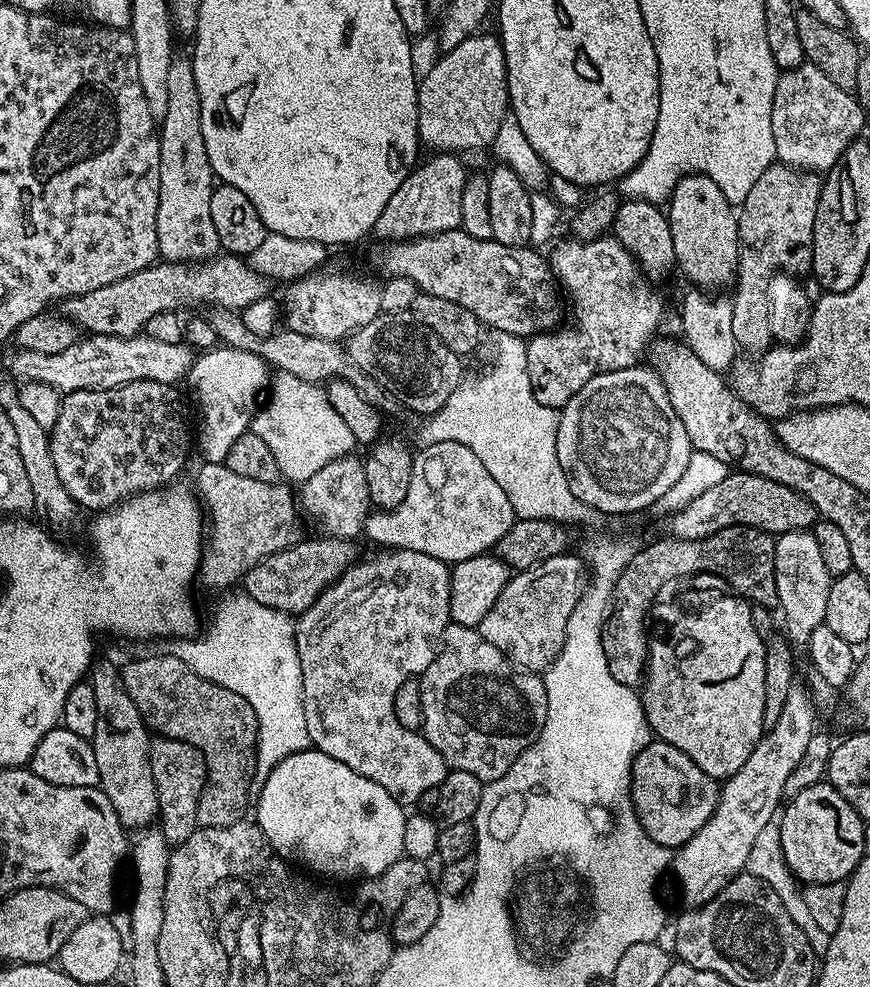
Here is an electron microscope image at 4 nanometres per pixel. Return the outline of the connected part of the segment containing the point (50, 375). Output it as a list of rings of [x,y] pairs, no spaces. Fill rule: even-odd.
[[[88,334],[83,338],[78,338],[74,346],[66,346],[62,354],[38,354],[23,350],[15,354],[17,356],[9,362],[8,368],[17,376],[15,377],[17,381],[42,382],[46,386],[57,388],[61,394],[78,390],[122,388],[130,382],[139,380],[153,380],[175,385],[187,377],[194,359],[193,349],[187,343],[158,342],[146,334],[138,336]]]

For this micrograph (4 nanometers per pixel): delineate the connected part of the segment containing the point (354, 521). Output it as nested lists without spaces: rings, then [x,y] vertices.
[[[349,454],[338,458],[334,462],[326,462],[318,474],[310,474],[308,480],[303,481],[298,488],[298,504],[305,513],[309,512],[318,523],[321,524],[323,531],[330,536],[339,536],[341,540],[350,540],[359,537],[364,530],[364,519],[368,517],[370,509],[373,507],[370,498],[370,489],[366,486],[366,470],[364,461],[356,454]]]

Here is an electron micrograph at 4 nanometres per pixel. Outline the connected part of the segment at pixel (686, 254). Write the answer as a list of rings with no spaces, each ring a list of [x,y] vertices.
[[[699,174],[684,176],[674,186],[666,204],[670,238],[674,238],[675,267],[692,286],[731,285],[736,279],[738,254],[738,212],[710,178]]]

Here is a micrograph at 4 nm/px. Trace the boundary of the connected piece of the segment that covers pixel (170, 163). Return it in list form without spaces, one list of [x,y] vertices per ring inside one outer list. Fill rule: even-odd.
[[[173,55],[167,82],[168,102],[166,114],[159,121],[160,133],[160,193],[158,194],[158,246],[160,256],[173,264],[203,262],[221,251],[218,230],[214,230],[214,218],[210,218],[210,198],[214,177],[210,158],[206,158],[206,138],[202,138],[202,110],[198,82],[194,82],[194,70],[187,55]]]

